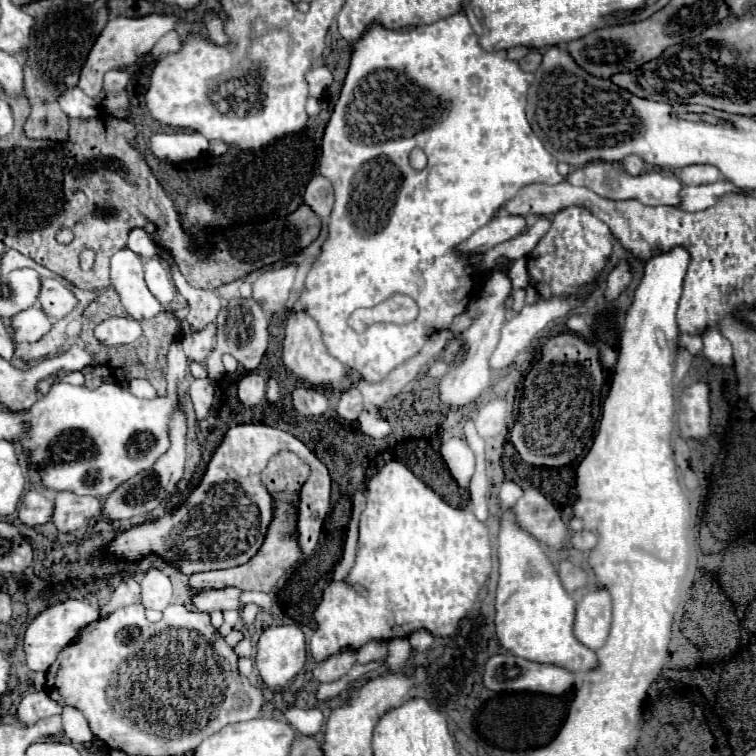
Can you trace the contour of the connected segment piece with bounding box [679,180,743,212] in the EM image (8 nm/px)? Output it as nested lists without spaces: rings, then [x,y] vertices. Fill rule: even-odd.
[[[719,180],[715,184],[703,184],[703,186],[683,186],[683,190],[679,192],[681,200],[679,208],[685,212],[699,212],[713,206],[719,196],[733,192],[743,194],[743,190],[735,188],[729,180]]]

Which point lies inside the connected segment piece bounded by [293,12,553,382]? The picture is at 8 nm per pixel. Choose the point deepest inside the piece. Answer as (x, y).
(393, 230)

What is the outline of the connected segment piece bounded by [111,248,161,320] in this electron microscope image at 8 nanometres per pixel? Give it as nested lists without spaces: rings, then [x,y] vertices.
[[[121,250],[111,258],[111,286],[117,290],[123,308],[127,310],[127,314],[135,320],[143,320],[143,318],[153,318],[155,314],[159,314],[161,304],[159,300],[149,292],[145,280],[143,280],[143,260],[133,254],[131,250]]]

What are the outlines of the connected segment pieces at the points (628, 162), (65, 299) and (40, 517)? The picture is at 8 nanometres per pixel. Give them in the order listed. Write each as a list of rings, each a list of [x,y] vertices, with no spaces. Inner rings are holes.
[[[627,156],[621,164],[623,164],[623,170],[631,176],[639,176],[645,170],[645,162],[639,160],[639,156]]]
[[[43,278],[39,304],[51,318],[63,318],[77,306],[77,298],[65,282],[55,278]]]
[[[31,488],[29,492],[25,492],[19,506],[19,520],[25,526],[47,524],[51,516],[53,516],[53,492],[49,490],[39,492],[37,488]]]

